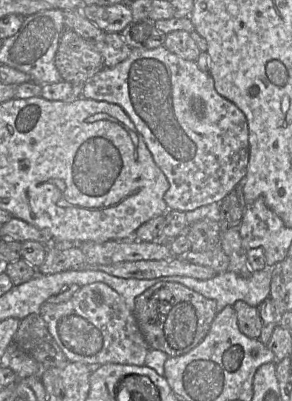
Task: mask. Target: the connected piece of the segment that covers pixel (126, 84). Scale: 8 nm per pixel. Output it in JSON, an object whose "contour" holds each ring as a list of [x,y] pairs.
{"contour":[[[164,45],[154,49],[132,49],[129,57],[115,67],[104,67],[100,72],[88,79],[83,86],[83,98],[105,101],[119,105],[134,124],[136,131],[150,151],[155,164],[160,168],[169,182],[169,189],[163,199],[170,210],[192,211],[211,203],[220,203],[229,192],[245,177],[249,160],[248,123],[244,113],[231,101],[219,95],[214,87],[214,80],[207,72],[201,71],[196,61],[182,59],[170,52]]]}

